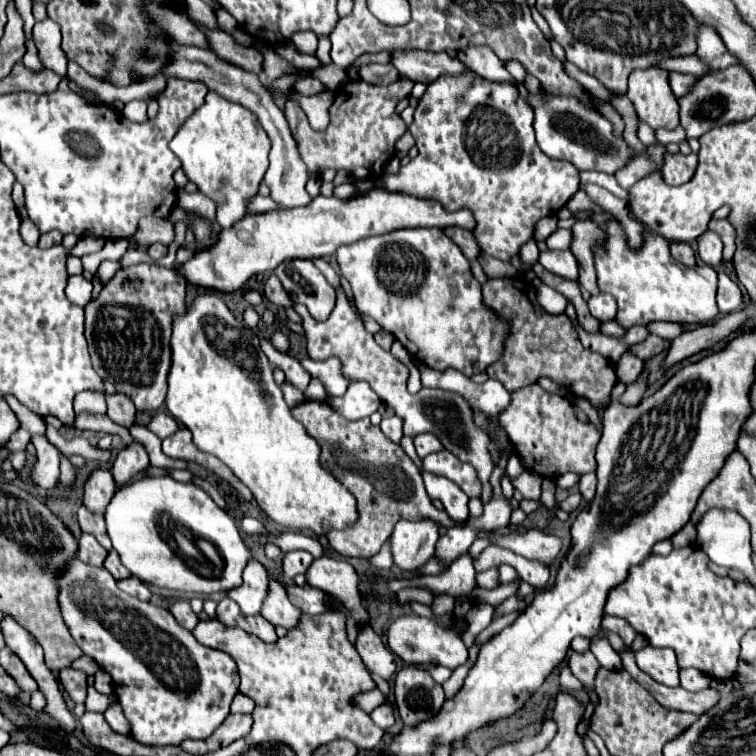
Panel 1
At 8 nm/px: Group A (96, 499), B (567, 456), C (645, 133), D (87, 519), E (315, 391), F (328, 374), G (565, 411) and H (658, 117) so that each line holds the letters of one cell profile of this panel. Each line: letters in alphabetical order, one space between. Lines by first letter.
A
B G
C
D
E
F
H

